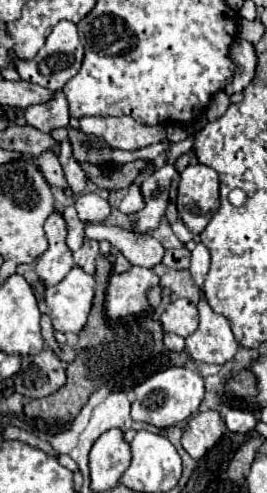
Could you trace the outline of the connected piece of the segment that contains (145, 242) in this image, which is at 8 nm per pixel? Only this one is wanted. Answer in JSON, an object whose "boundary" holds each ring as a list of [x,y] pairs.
{"boundary":[[[87,223],[85,235],[87,239],[95,239],[95,241],[107,239],[133,265],[155,267],[157,263],[161,263],[165,255],[165,247],[157,239],[153,239],[151,235],[137,235],[129,229],[107,227],[103,223],[95,223],[95,225]]]}

